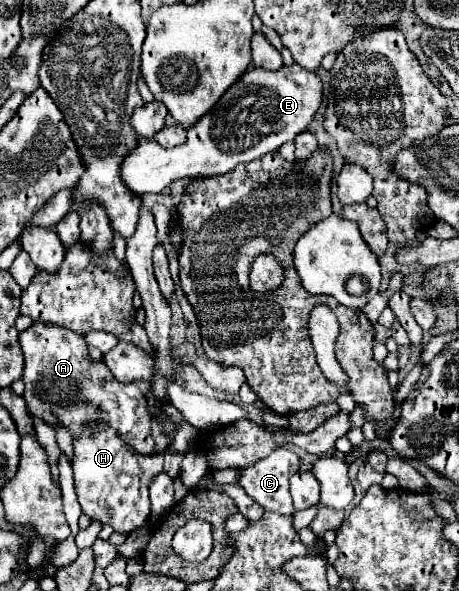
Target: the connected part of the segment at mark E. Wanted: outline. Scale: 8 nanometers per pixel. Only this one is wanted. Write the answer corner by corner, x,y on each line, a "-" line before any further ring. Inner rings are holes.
300,64
282,66
278,70
248,68
240,80
230,86
222,100
188,128
188,140
176,148
162,148
156,140
138,140
138,146
122,162
122,180
138,196
146,192
162,192
180,178
210,178
230,172
238,164
276,152
282,144
304,132
314,114
322,106
324,82
316,72

